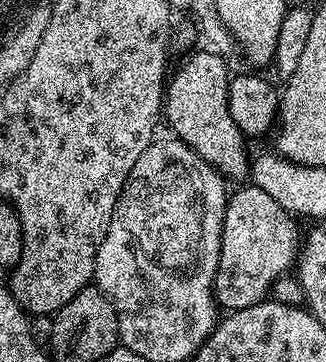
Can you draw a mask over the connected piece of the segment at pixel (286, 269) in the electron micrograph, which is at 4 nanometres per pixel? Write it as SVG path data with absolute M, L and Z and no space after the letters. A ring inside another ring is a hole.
M245 183L242 189L228 194L223 215L223 235L219 251L219 267L213 280L213 298L222 310L232 311L258 305L270 296L273 284L280 277L286 276L296 266L297 255L303 240L302 230L297 230L298 218L279 203L275 203L270 195L261 191L252 183Z

